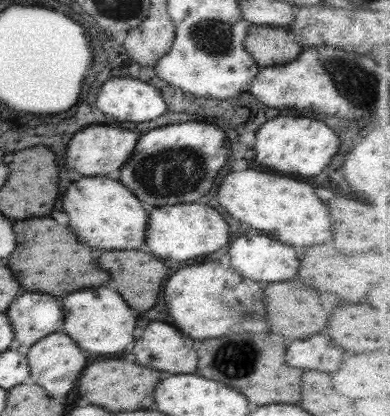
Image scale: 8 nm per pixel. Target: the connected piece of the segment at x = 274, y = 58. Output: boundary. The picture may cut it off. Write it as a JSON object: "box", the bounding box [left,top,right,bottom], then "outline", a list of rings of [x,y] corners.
{"box":[243,25,303,66],"outline":[[[250,25],[243,46],[257,66],[287,64],[303,50],[287,28],[267,25]]]}

